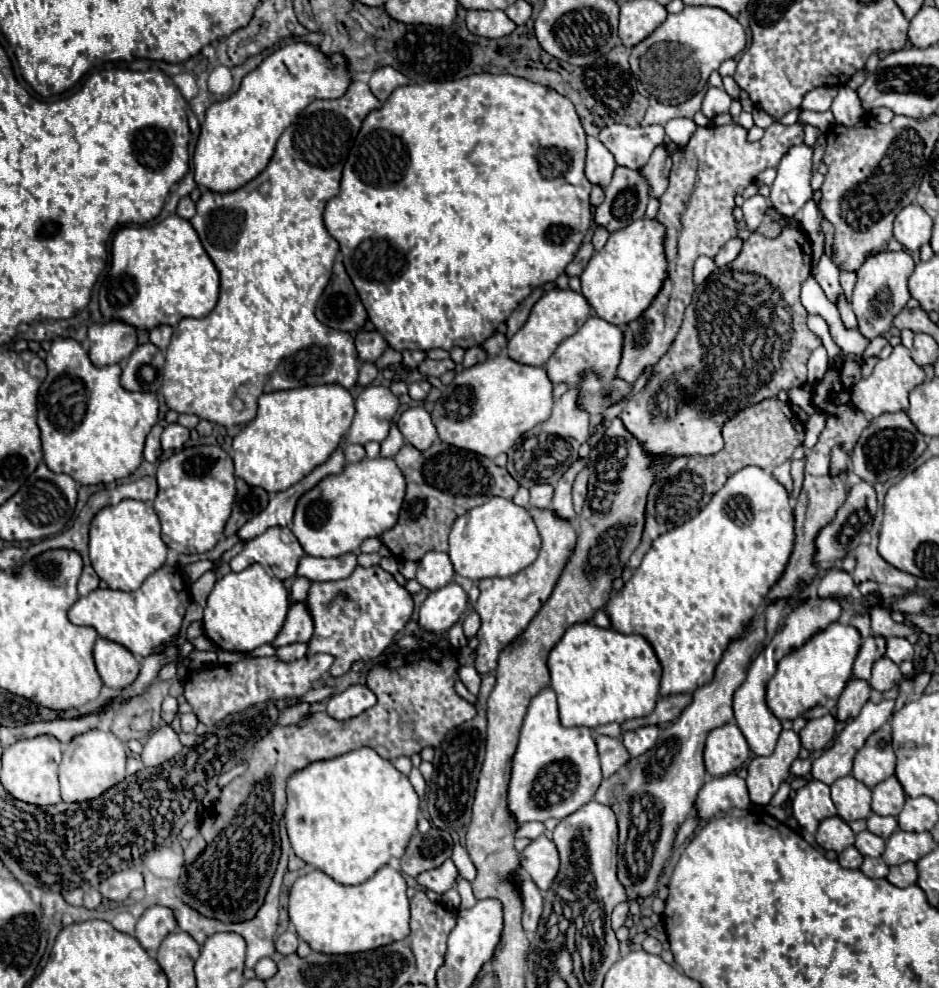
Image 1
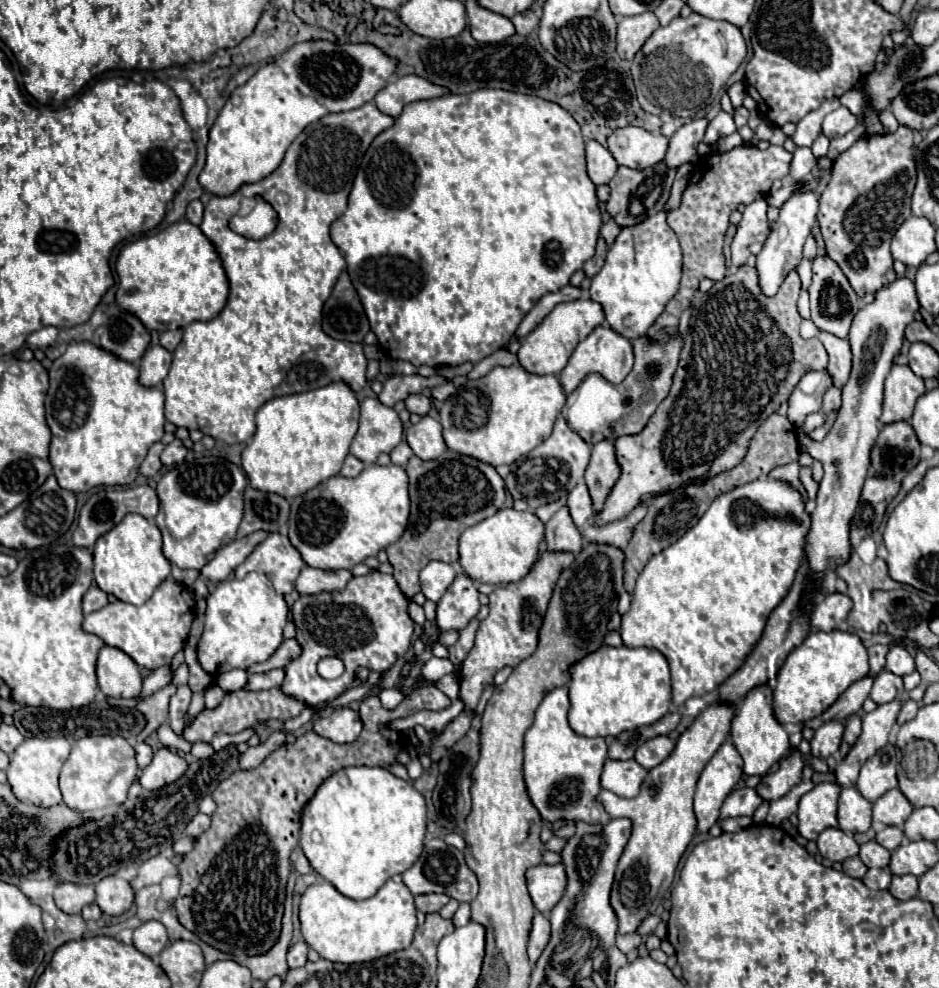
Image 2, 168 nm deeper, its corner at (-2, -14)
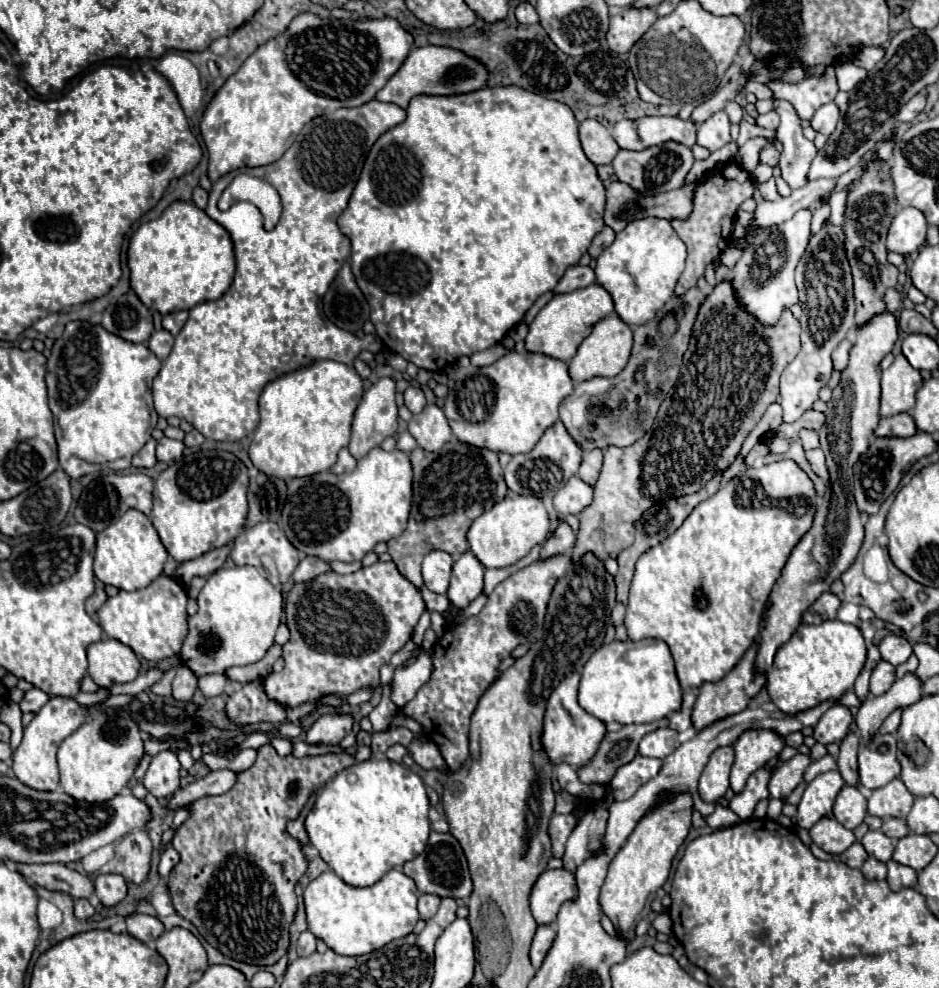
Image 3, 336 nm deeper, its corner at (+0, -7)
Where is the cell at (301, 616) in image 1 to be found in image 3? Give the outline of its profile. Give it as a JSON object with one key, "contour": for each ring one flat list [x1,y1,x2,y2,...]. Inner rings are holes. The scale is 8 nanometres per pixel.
{"contour":[[273,644,269,648,269,652,265,654,265,658,261,658,255,664,247,664,247,666,239,666,239,668,227,668,225,676,227,680,239,682,239,684,249,684,249,682,259,682,263,680,263,676,267,676,271,672,273,662,281,656,281,646]]}

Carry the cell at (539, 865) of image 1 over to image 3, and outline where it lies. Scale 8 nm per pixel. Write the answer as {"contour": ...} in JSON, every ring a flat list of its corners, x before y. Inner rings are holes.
{"contour":[[545,870,531,892,531,912,537,924,553,924,561,904,577,898,577,884,573,872]]}

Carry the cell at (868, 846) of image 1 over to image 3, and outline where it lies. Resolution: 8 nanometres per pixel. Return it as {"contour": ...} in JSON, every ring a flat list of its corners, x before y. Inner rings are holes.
{"contour":[[869,830,863,836,861,844,871,858,877,858,881,862,887,862,893,856,893,840,885,836,881,830]]}

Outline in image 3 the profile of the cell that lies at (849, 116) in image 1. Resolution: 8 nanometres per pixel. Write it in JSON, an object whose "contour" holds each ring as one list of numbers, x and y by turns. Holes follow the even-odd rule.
{"contour":[[829,102,829,104,821,106,821,108,813,114,811,126,813,126,813,130,829,136,829,134,835,130,837,120,839,120,839,108,837,108,833,102]]}

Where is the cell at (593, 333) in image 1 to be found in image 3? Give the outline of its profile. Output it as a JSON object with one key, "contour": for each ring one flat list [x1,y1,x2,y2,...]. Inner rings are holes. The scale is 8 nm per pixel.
{"contour":[[613,312,607,318,603,318,601,322,597,322,593,332,581,342,577,354,569,360,569,374,575,382,585,382,595,376,605,376,605,378,617,376,629,360,631,346,633,346,631,328]]}

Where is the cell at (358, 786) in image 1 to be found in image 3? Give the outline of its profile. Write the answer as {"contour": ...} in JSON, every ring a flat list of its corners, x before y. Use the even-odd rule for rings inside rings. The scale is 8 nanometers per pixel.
{"contour":[[369,758,333,776,317,794,305,826,311,844,331,870,351,886,373,886,389,870,425,850,429,798,423,780,389,758]]}

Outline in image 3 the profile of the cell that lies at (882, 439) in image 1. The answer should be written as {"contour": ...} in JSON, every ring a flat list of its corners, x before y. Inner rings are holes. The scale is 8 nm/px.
{"contour":[[909,414,881,418,875,428,875,436,903,436,903,438,907,438,907,436,913,436,915,432,917,432,917,426]]}

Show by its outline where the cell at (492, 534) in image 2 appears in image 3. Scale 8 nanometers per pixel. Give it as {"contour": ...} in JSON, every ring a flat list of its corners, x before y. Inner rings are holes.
{"contour":[[505,496,489,512,483,512,469,528,467,540,471,552,485,568,507,568,519,562,535,544,541,544,549,534,549,514,535,496]]}

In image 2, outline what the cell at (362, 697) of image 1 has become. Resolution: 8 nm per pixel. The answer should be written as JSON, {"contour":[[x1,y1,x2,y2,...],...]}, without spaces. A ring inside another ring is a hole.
{"contour":[[349,707,333,709,321,717,317,717,313,731,335,741,335,743,351,743,359,737,363,729,363,721,357,711]]}

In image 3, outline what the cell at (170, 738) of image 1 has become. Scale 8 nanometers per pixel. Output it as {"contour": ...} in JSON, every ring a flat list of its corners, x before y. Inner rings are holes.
{"contour":[[163,750,151,760,143,778,143,786,157,798,171,796,179,788,179,770,181,764,177,760,177,754]]}

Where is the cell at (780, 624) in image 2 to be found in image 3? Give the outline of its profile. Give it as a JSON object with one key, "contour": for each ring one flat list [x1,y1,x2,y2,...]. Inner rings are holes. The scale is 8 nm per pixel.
{"contour":[[753,644,745,656,733,666,733,670,719,682,709,682,709,684,701,684,701,692,697,696,697,702,695,702,695,708,693,708,693,714,691,714,691,720,693,720,693,726,695,730,701,730,725,716,731,716,731,714,737,714,737,712,743,712,749,704,751,698,757,696,757,692,763,688,765,684,765,676,755,672,755,652,757,652,757,644]]}

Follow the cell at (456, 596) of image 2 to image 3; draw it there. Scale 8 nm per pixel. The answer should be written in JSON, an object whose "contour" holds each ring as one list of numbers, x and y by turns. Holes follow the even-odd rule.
{"contour":[[463,552,461,558,453,564,453,576,449,586,449,600,455,608,469,606,483,592,483,564,473,556,473,552]]}

